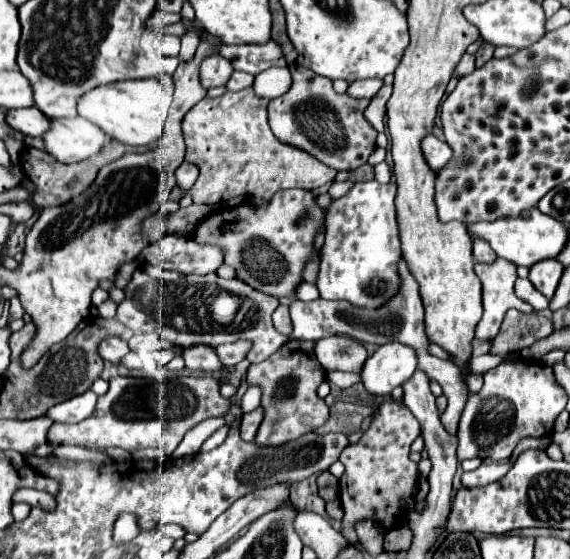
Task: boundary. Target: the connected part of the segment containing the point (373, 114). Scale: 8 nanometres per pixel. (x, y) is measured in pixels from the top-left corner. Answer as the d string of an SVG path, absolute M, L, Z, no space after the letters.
M383 85L379 89L379 93L371 99L365 115L367 115L367 121L377 129L377 131L383 131L385 129L385 105L387 105L387 99L391 97L391 85Z

